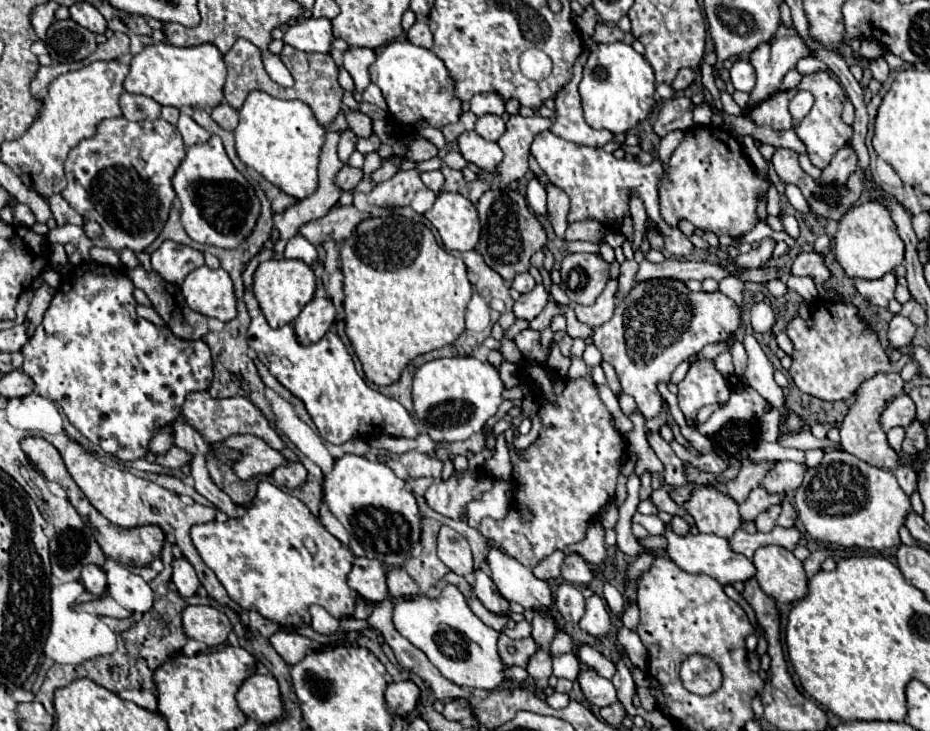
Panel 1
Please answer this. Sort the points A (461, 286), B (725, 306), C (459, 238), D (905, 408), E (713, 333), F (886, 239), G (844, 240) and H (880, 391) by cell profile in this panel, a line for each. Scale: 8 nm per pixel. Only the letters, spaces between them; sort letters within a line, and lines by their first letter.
A
B E
C
D
F G
H

